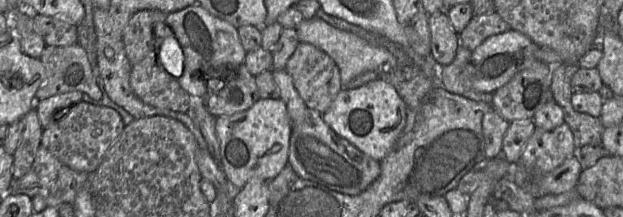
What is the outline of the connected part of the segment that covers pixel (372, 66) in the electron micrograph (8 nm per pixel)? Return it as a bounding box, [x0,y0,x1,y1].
[296,16,395,89]

